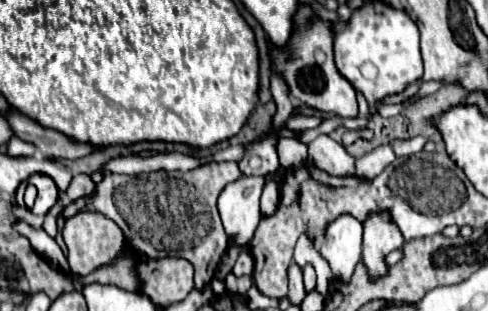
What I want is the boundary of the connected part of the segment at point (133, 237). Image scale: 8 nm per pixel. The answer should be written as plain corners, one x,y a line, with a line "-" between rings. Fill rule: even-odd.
211,162
199,168
193,168
189,172
149,172
149,174
137,174
137,176
125,176
125,174
105,174
101,182
95,184
93,196
77,198
75,202
67,204
63,208
63,218
73,218
73,214
79,214
81,210
93,210
97,214
105,214
105,218
113,220
125,234
125,240
139,252
149,258
185,258
193,264
195,270
195,290
203,290
215,276
215,270
219,266
221,256
225,254
227,236
217,212
217,198
221,190
225,188
225,162

